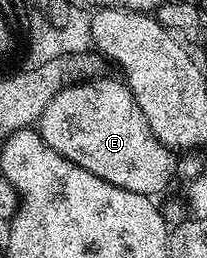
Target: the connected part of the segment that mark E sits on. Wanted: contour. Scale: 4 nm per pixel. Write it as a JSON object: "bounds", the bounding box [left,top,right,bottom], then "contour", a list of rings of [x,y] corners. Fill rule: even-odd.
{"bounds":[40,75,177,198],"contour":[[[101,75],[60,89],[40,115],[40,135],[83,171],[91,171],[91,175],[99,175],[99,179],[107,179],[115,187],[156,198],[173,181],[177,169],[174,150],[153,134],[124,80],[116,80]]]}

